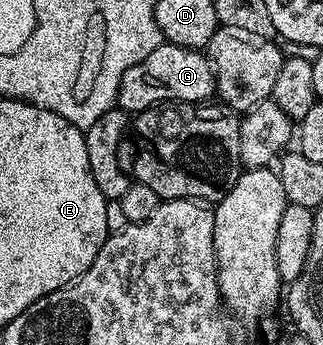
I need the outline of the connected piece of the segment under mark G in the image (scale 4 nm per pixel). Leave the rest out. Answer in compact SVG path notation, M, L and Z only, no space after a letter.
M160 42L158 49L150 53L138 65L126 69L122 85L118 85L116 107L121 111L139 113L158 103L203 104L213 98L216 89L216 73L211 59L203 50L195 51L182 45Z

